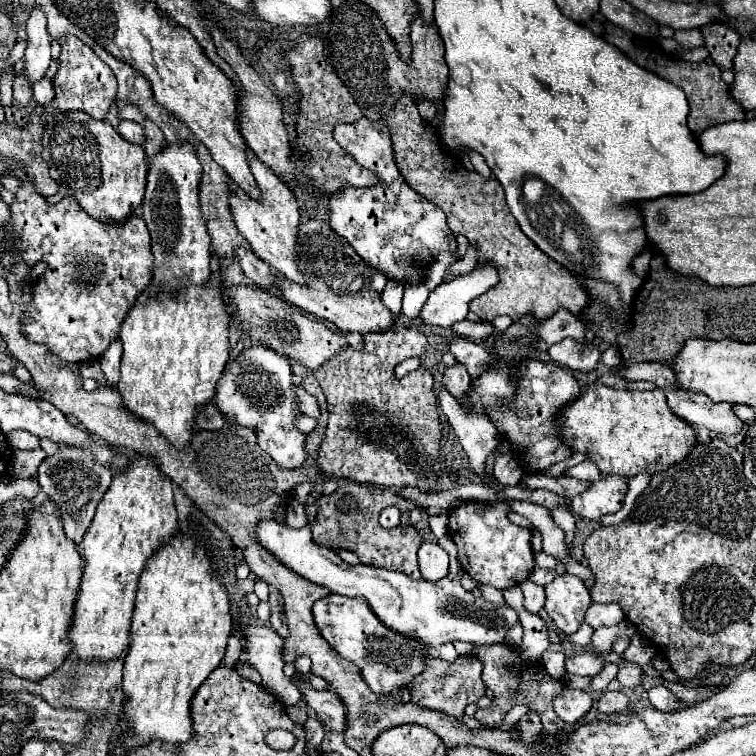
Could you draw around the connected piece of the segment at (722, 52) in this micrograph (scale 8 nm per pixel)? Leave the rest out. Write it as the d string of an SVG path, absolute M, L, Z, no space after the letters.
M711 23L701 27L703 39L705 39L705 47L711 53L713 63L721 69L721 71L733 71L733 57L737 53L737 45L741 41L741 35L727 25L721 23Z

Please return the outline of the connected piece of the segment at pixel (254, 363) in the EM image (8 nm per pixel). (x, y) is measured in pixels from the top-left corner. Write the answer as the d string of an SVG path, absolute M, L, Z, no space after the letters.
M255 345L243 349L235 355L221 379L217 381L213 403L225 415L227 423L239 427L251 427L257 435L259 447L283 469L303 467L307 461L305 437L307 433L295 427L295 421L301 419L301 411L297 407L295 391L293 391L293 371L289 357L267 349L267 345Z

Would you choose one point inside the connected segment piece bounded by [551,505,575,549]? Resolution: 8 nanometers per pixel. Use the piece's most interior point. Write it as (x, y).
(562, 515)

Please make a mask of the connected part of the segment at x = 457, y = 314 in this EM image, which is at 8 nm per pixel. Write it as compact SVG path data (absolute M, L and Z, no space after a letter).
M483 263L467 275L459 275L447 283L441 283L427 299L419 319L429 325L451 327L463 321L469 313L469 303L493 289L499 283L499 275L493 263Z

